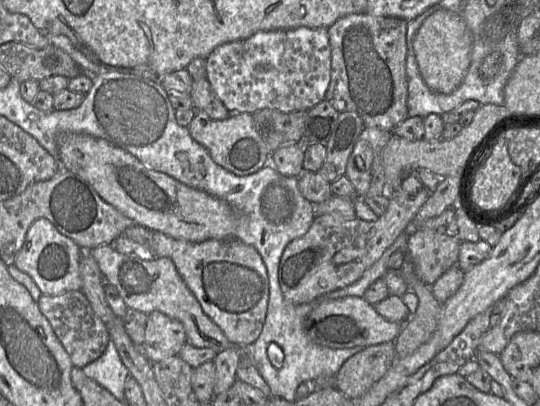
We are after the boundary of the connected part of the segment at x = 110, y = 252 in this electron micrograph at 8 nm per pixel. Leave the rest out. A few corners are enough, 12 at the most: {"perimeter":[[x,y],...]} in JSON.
{"perimeter":[[89,252],[128,308],[181,322],[187,342],[233,346],[170,258]]}

